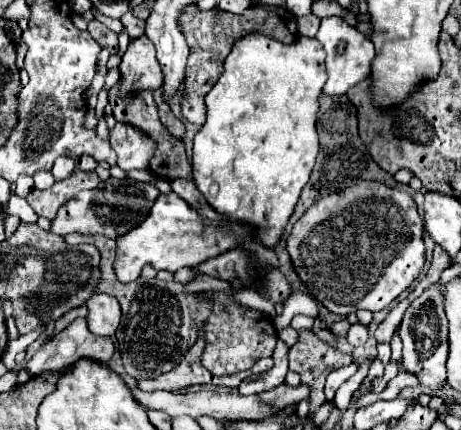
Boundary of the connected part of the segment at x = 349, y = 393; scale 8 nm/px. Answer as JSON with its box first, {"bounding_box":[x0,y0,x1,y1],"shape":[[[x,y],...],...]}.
{"bounding_box":[333,359,374,414],"shape":[[[368,359],[366,363],[362,363],[357,372],[348,379],[348,381],[343,383],[336,392],[333,401],[336,403],[337,408],[342,412],[342,414],[347,411],[354,392],[359,388],[361,382],[367,377],[372,361],[374,361],[374,359]]]}

